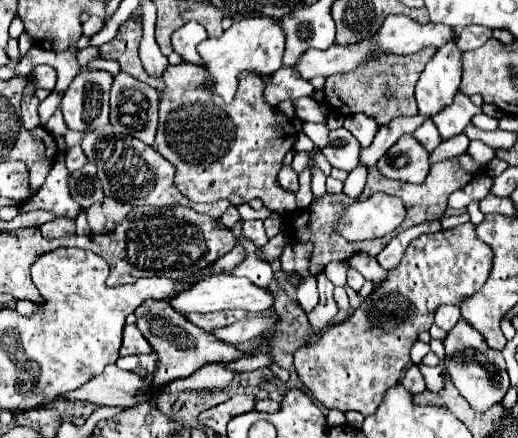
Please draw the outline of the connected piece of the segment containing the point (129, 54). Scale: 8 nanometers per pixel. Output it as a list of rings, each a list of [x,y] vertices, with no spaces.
[[[129,18],[122,26],[120,32],[114,40],[110,40],[108,44],[100,46],[100,54],[106,60],[118,60],[122,72],[150,84],[152,88],[162,88],[162,80],[160,78],[150,78],[142,64],[140,64],[140,57],[138,53],[140,36],[142,36],[142,24],[133,18]]]

